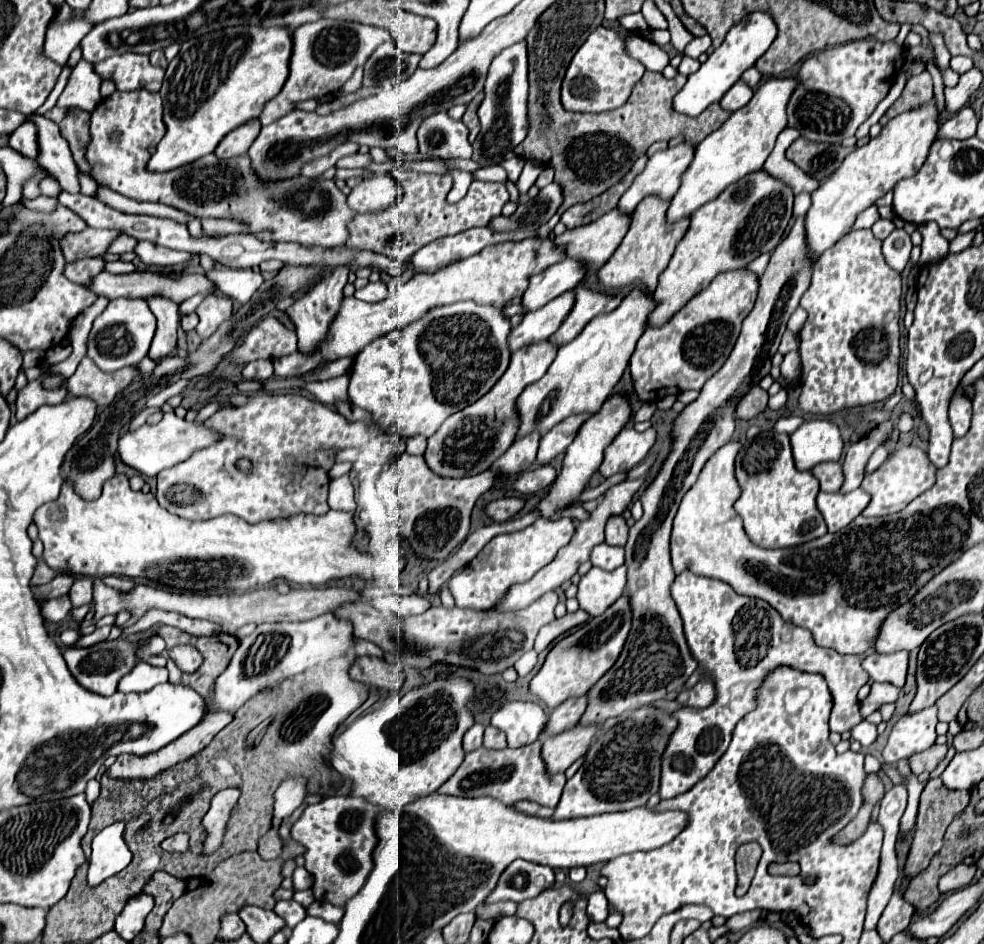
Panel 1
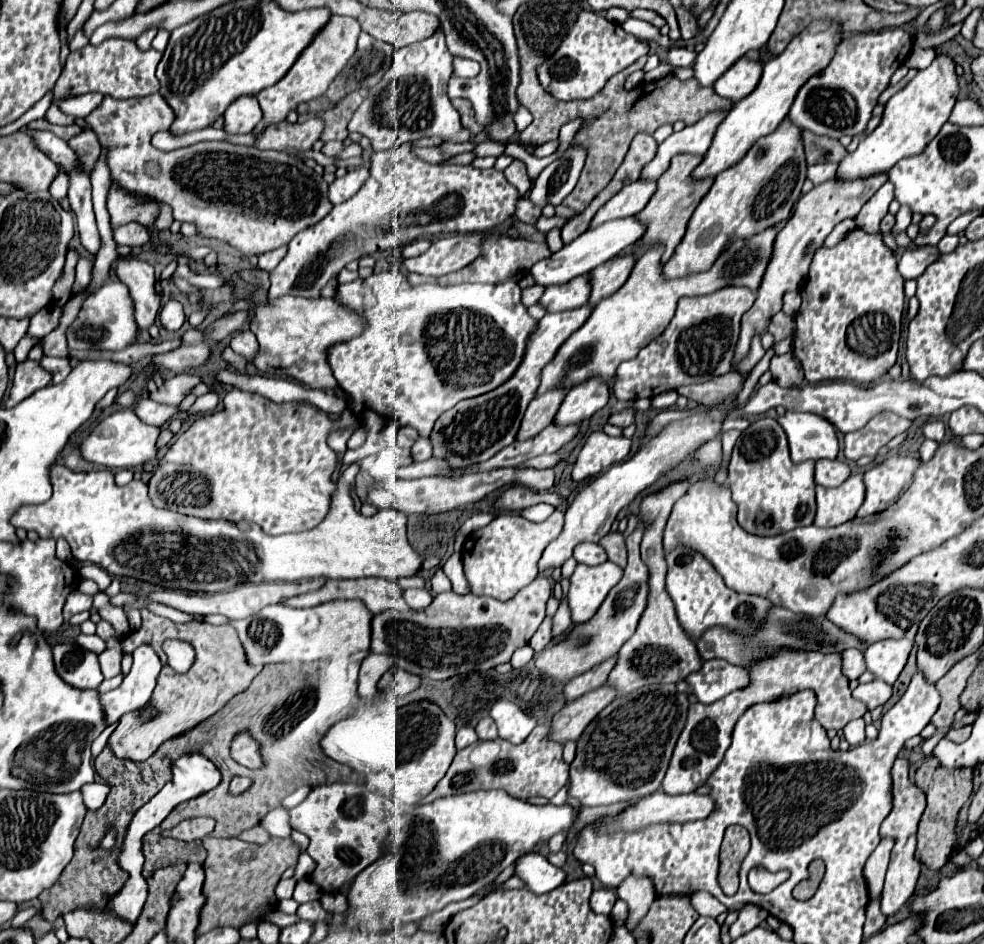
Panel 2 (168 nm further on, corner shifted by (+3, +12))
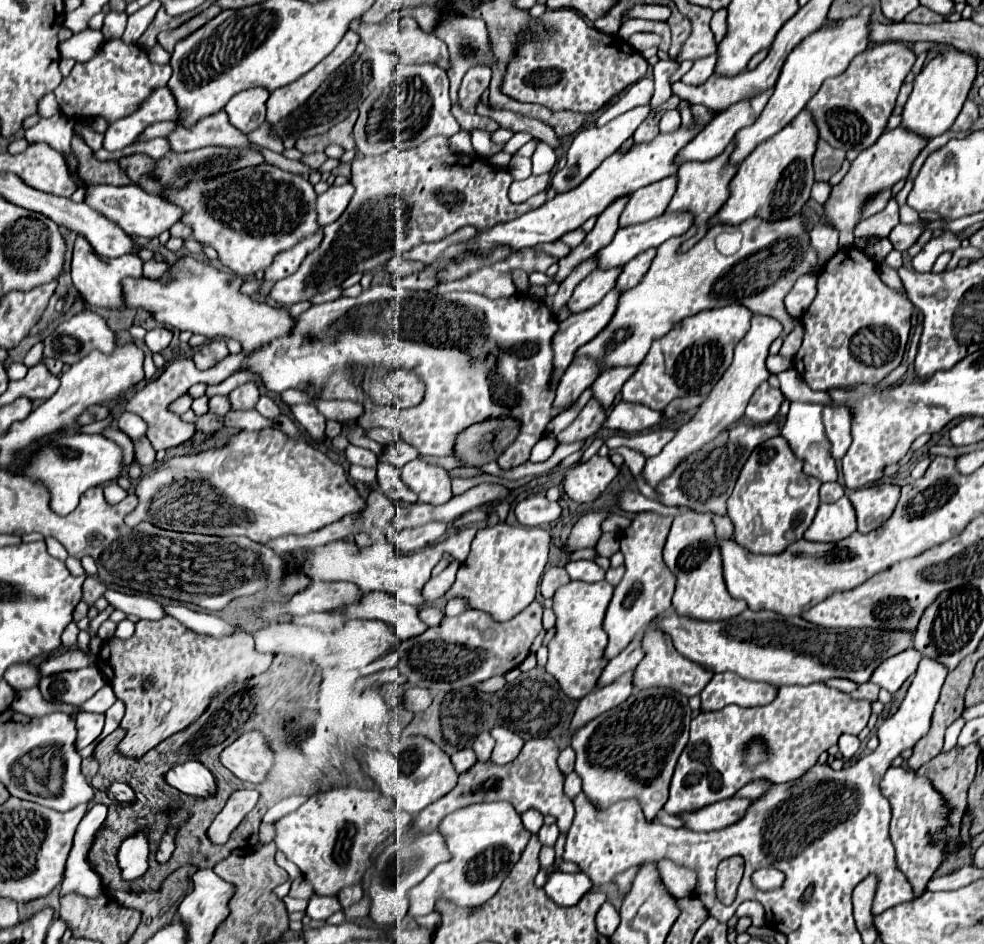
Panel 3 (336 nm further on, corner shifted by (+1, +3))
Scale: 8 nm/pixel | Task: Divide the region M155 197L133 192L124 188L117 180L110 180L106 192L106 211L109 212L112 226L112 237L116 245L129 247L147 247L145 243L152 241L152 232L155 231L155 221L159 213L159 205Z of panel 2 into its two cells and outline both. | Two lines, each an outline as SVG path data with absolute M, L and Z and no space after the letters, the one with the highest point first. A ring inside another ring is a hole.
M110 180L106 192L106 211L109 212L112 227L135 222L145 230L155 231L159 213L157 202L155 197L124 188L117 180Z
M127 223L120 227L112 227L112 237L116 245L129 247L147 247L145 243L152 241L152 231L138 226L138 223Z

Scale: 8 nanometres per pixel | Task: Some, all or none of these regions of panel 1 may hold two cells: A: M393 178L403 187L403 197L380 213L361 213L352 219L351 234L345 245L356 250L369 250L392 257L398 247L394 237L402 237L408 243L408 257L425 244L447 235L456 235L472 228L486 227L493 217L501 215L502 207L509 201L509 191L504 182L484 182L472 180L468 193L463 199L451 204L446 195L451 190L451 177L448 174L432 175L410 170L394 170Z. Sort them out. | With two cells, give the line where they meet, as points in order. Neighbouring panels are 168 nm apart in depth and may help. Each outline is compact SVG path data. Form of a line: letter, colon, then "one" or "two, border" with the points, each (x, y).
A: one

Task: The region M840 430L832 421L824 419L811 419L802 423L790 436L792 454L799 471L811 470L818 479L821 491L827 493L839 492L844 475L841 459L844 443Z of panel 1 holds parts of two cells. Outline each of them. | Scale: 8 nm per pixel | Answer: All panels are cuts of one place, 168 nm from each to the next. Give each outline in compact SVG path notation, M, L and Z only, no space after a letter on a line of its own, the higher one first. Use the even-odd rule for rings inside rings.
M811 419L802 423L790 436L792 454L799 471L811 470L818 463L839 461L844 443L832 421Z
M839 461L818 463L811 469L811 473L818 479L821 491L827 493L839 492L844 481L842 464Z

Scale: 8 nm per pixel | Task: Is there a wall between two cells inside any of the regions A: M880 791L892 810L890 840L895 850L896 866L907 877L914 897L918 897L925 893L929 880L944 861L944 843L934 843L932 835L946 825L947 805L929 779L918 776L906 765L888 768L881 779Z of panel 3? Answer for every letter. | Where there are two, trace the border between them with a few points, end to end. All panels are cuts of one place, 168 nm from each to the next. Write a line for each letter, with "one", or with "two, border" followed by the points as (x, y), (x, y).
A: one

